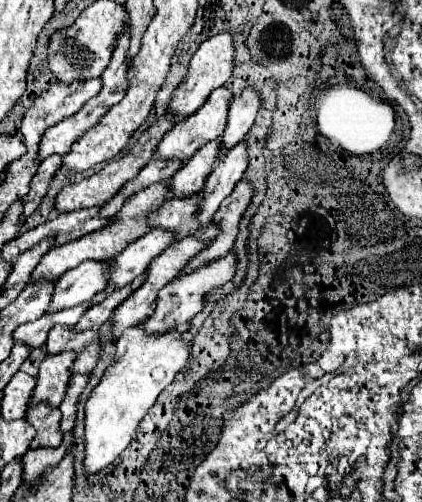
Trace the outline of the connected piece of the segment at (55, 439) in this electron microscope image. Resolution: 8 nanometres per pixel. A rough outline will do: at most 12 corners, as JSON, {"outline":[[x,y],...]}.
{"outline":[[40,404],[26,414],[36,436],[30,448],[56,448],[58,408]]}

